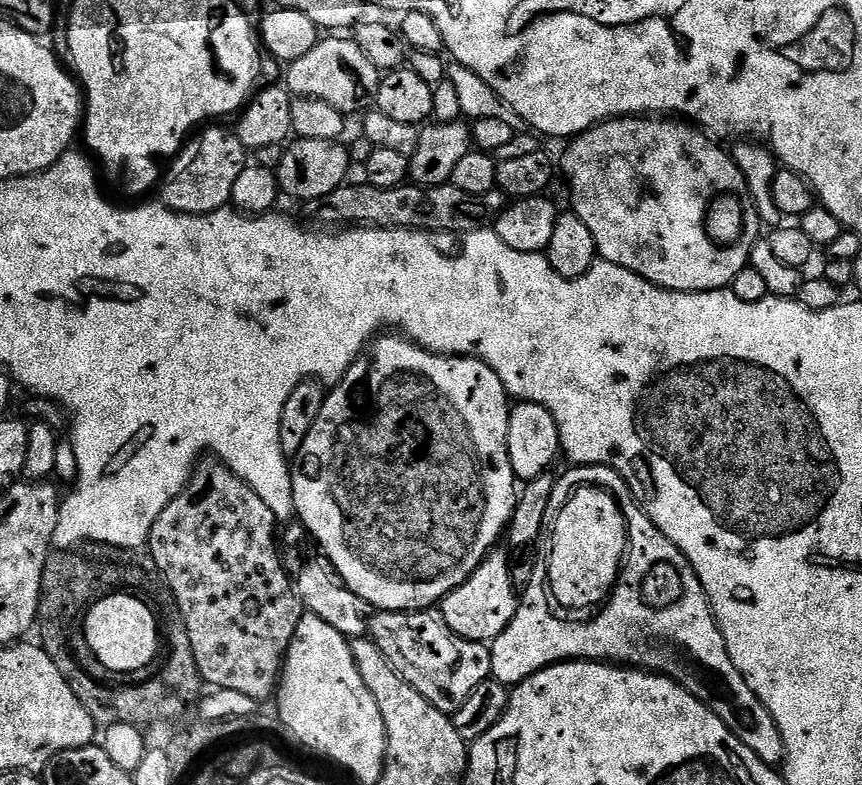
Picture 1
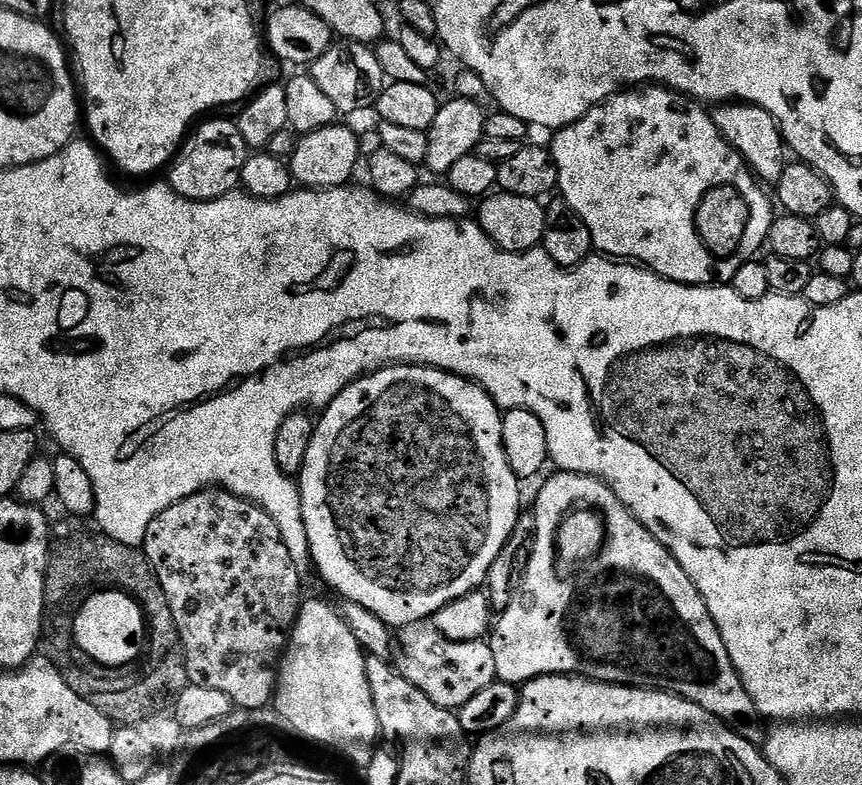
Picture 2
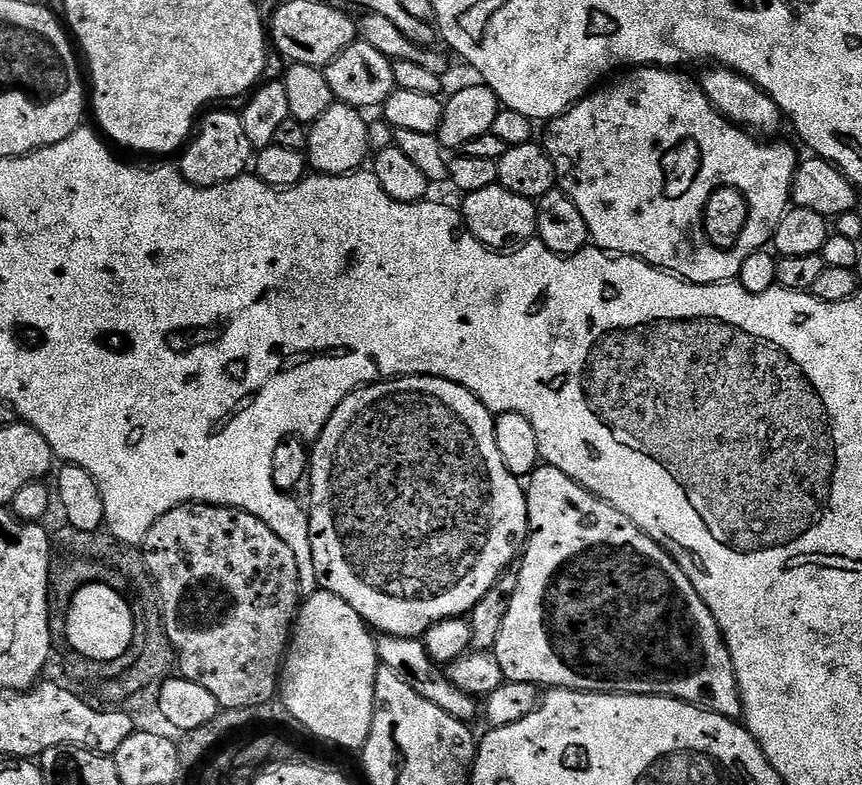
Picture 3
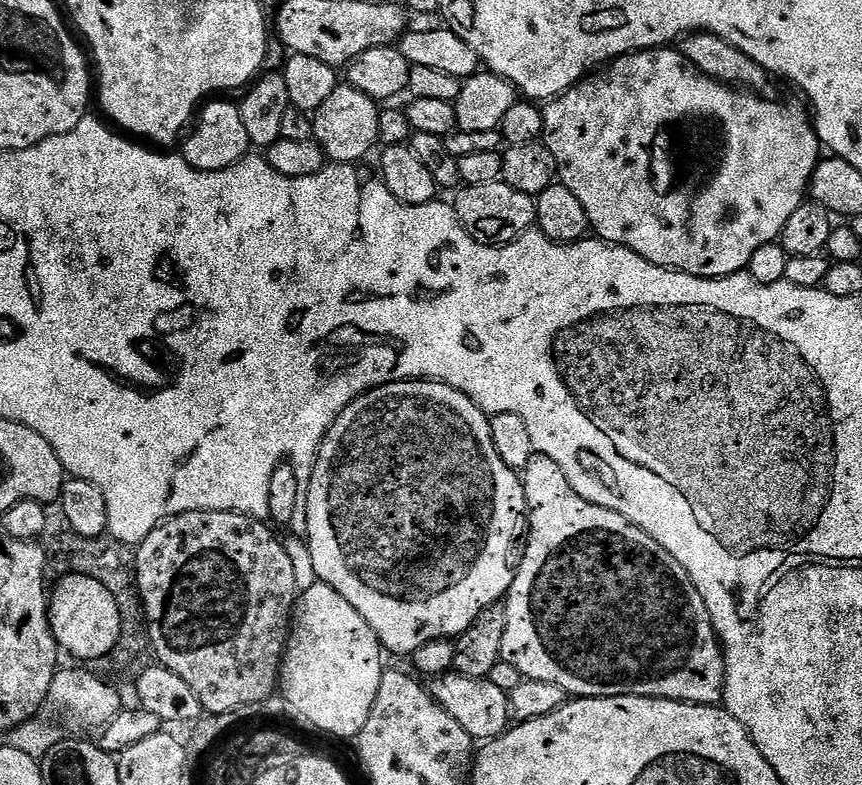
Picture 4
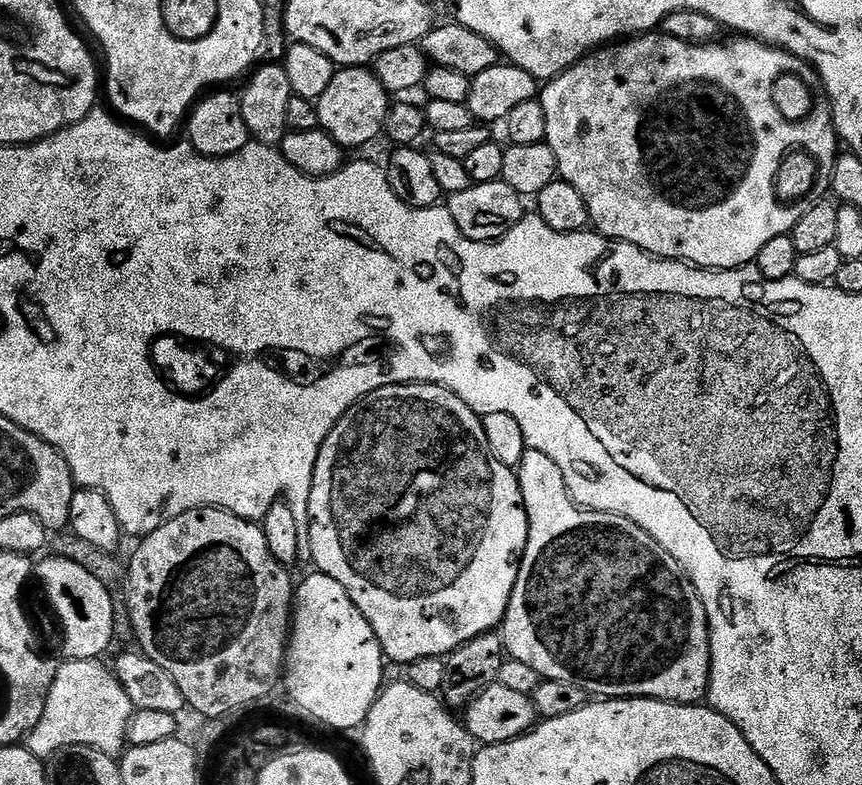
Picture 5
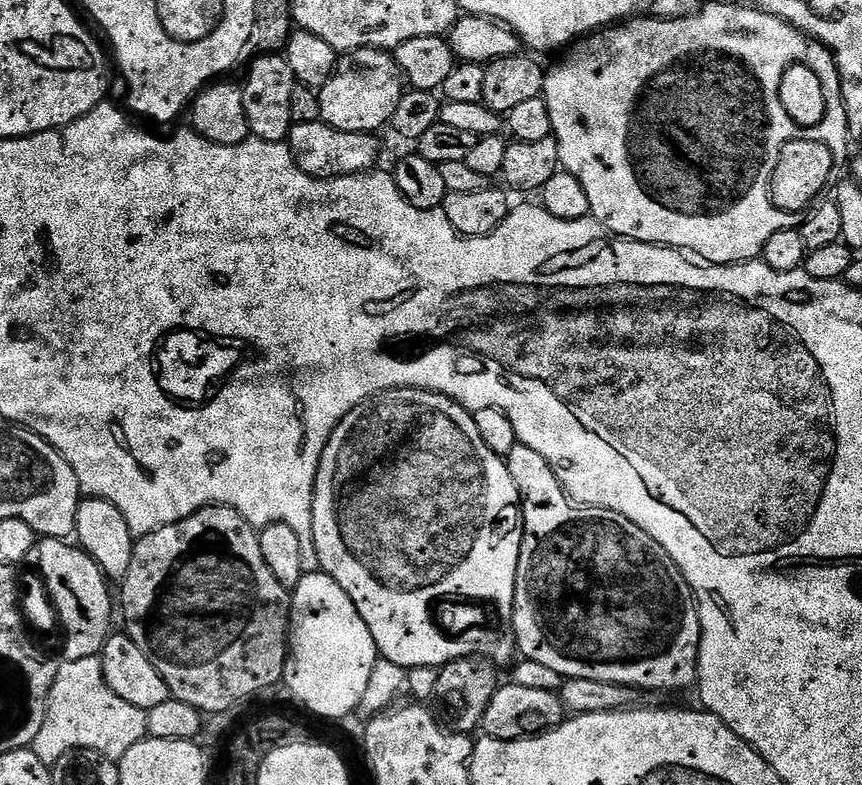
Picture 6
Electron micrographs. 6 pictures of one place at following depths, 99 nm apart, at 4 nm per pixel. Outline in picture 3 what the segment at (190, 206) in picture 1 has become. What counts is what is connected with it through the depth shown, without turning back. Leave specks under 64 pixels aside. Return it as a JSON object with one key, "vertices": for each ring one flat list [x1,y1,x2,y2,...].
{"vertices":[[235,111,211,112,207,113,208,117,205,115,199,121,198,131,191,137,190,143,179,157,181,160,178,161,184,178,199,188,218,186,245,175,254,160,254,149,250,138,246,138,246,130,242,130,239,115]]}

